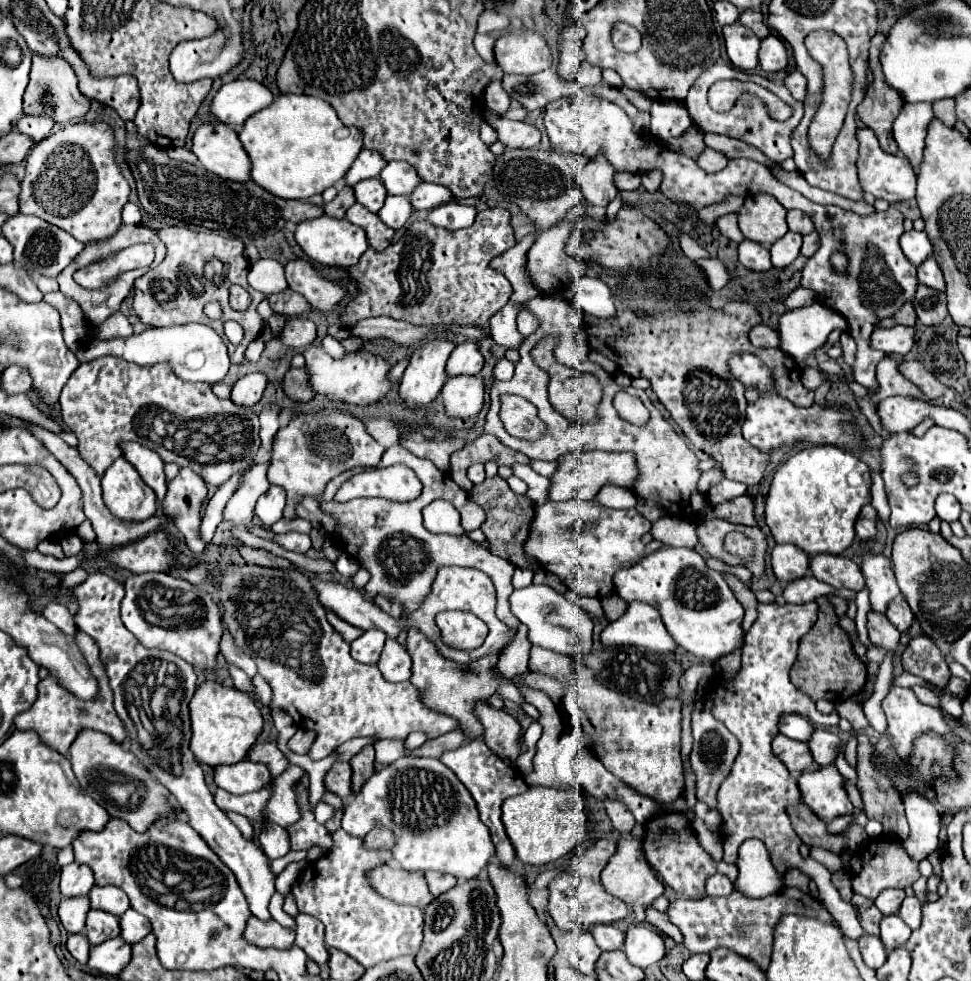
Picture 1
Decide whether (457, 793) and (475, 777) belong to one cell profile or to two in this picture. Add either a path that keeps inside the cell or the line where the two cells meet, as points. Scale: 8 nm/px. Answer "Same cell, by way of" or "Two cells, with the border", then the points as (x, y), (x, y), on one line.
Two cells, with the border (440, 758), (443, 764), (450, 768), (457, 775), (457, 778), (469, 789), (469, 792), (475, 799), (481, 822), (489, 829), (496, 848), (493, 860)

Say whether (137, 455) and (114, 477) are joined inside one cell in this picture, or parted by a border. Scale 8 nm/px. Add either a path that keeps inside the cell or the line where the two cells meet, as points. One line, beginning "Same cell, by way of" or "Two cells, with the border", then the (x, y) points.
Two cells, with the border (123, 457), (135, 467), (135, 470), (141, 475), (142, 481), (156, 494), (159, 506)

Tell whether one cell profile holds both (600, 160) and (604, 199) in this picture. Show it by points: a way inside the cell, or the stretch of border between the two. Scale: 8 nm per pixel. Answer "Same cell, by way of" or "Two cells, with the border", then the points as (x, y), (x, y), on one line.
Same cell, by way of (602, 181)

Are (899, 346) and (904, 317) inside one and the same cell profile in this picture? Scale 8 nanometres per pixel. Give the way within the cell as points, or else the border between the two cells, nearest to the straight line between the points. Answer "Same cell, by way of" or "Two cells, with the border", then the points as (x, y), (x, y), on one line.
Two cells, with the border (875, 327), (886, 328), (893, 327), (896, 325), (915, 327)

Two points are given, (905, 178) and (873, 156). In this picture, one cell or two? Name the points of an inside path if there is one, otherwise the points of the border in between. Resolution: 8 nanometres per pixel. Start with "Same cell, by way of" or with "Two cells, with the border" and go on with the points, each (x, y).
Same cell, by way of (874, 169)

